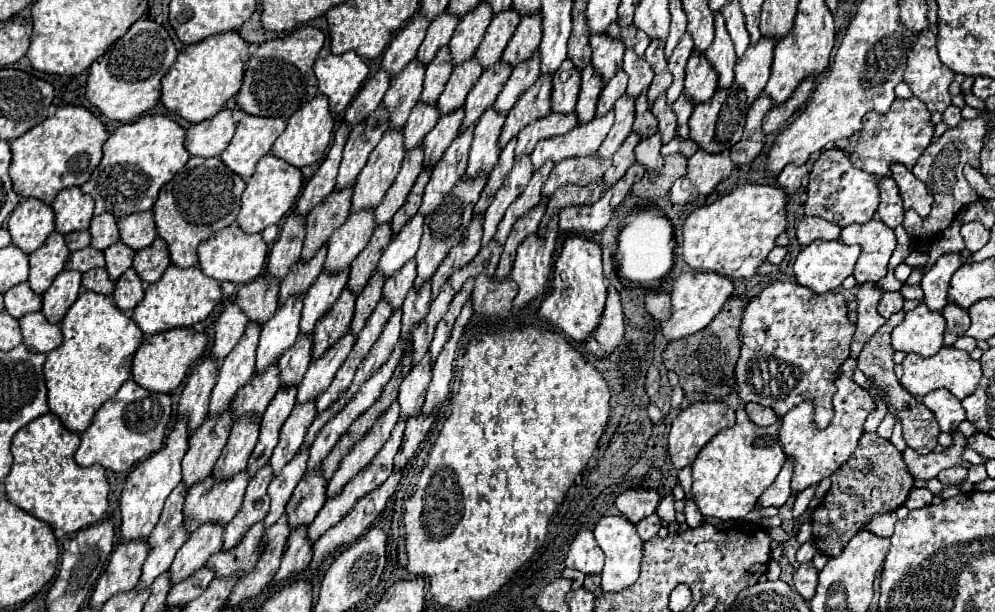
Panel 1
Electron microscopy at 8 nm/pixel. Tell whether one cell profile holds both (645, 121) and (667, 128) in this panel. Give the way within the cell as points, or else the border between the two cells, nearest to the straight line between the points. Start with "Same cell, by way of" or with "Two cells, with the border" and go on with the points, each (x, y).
Two cells, with the border (651, 108), (652, 113), (656, 116), (656, 119), (658, 120), (659, 132)

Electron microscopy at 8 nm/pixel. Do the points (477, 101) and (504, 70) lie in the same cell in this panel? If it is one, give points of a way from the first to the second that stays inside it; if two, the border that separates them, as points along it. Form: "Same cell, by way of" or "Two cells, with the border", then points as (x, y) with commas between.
Same cell, by way of (480, 102)

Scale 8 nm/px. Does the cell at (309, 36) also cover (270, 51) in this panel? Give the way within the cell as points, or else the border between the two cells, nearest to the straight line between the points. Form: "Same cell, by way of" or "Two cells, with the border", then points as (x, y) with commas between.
Same cell, by way of (290, 43)

